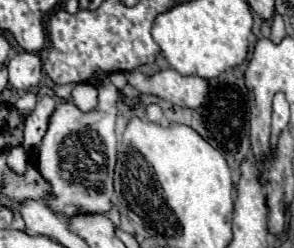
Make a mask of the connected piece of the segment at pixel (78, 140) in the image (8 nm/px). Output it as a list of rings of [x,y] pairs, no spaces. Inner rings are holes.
[[[105,82],[97,88],[97,92],[99,102],[91,112],[79,110],[71,100],[61,100],[49,118],[49,128],[39,148],[37,168],[41,168],[41,174],[51,182],[55,196],[49,200],[49,208],[61,218],[73,216],[77,208],[85,208],[85,212],[107,212],[111,208],[119,90],[111,82]]]

